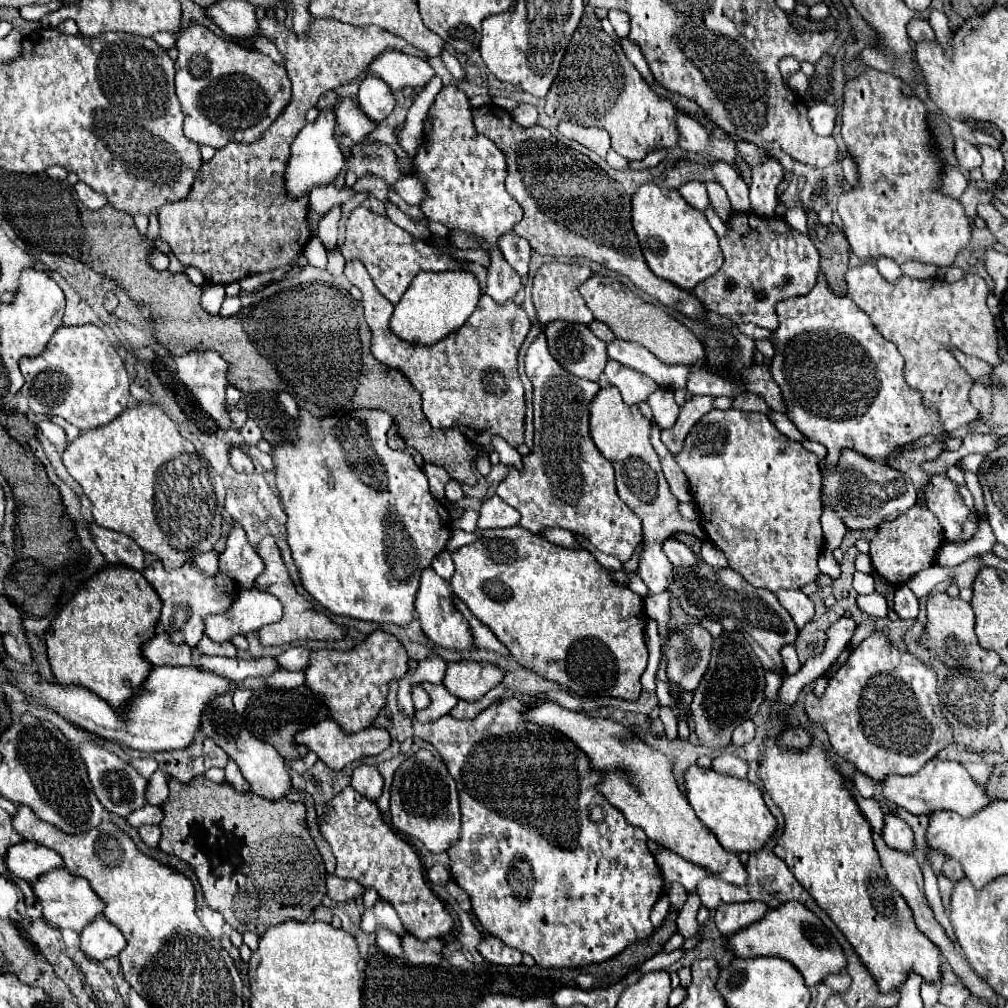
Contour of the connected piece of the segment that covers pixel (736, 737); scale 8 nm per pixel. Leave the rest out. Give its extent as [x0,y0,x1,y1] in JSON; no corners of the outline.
[733,720,755,746]

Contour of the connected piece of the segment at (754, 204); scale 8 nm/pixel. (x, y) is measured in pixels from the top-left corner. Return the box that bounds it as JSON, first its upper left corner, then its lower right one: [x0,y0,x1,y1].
[751,156,785,218]

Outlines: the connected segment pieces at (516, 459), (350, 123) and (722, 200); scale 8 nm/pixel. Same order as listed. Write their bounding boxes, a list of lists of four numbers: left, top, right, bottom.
[[493,436,523,470],[335,98,379,142],[707,182,731,222]]

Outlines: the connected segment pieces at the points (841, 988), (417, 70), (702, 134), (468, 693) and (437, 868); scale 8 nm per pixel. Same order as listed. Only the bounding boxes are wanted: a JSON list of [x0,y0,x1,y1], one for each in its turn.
[[823,972,851,992],[369,52,435,90],[677,114,709,154],[443,660,503,702],[427,864,449,886]]

